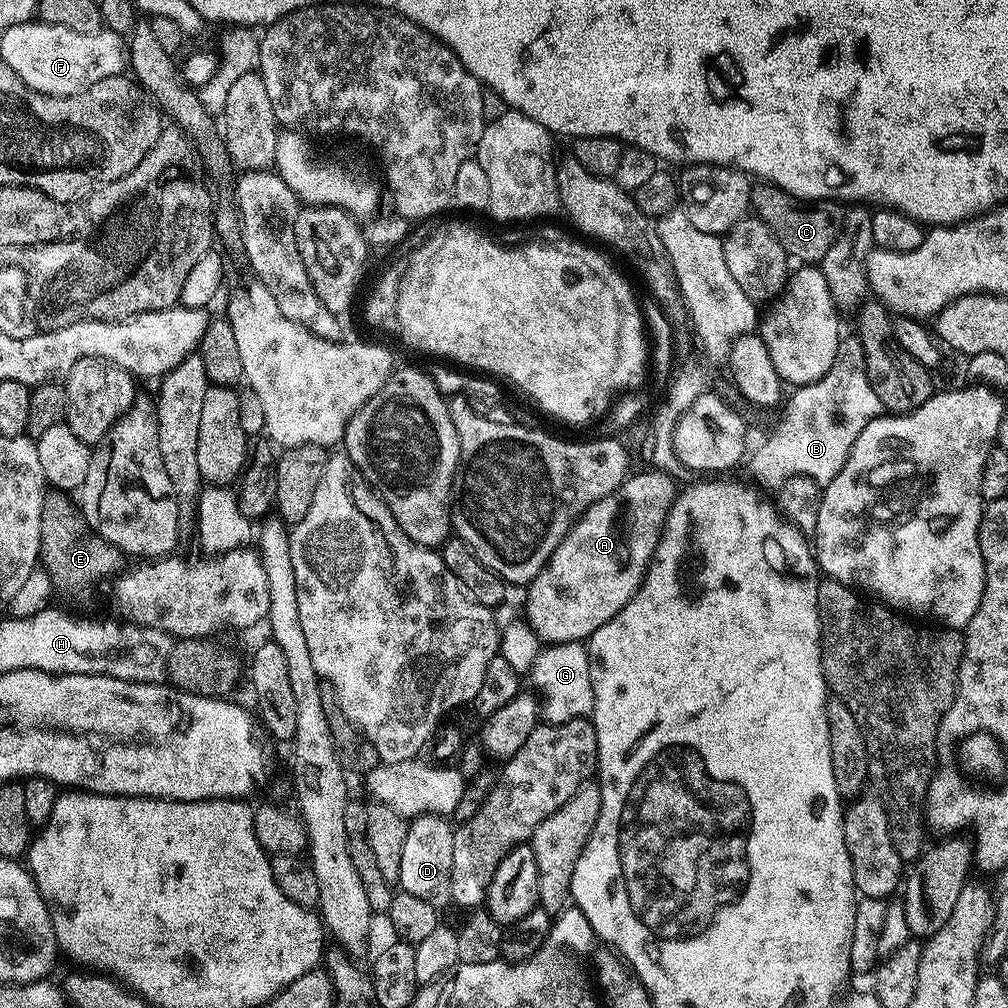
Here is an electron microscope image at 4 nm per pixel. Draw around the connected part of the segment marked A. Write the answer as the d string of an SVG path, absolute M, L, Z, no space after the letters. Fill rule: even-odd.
M649 471L640 472L637 476L629 475L614 491L606 494L606 498L595 500L576 519L572 529L560 539L554 554L550 554L544 568L527 585L528 597L524 600L522 616L545 645L587 641L594 630L598 630L598 626L606 626L606 622L610 622L610 618L614 618L614 614L618 614L618 610L622 610L622 606L626 606L626 602L640 588L655 557L672 503L678 495L678 484L673 477L665 472Z

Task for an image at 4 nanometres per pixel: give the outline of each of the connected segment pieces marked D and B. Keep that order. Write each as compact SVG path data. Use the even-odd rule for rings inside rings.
M418 816L409 823L406 842L402 842L402 870L399 891L414 894L422 902L430 902L437 910L452 904L450 874L454 866L454 828L443 816Z
M852 334L852 336L845 335L840 341L838 346L838 354L834 358L834 366L830 366L830 370L825 374L822 379L817 380L815 384L802 384L795 389L796 392L788 400L788 410L784 414L784 421L773 430L768 436L768 441L757 450L756 453L751 456L747 461L748 468L750 471L754 472L756 475L761 476L768 484L773 484L773 486L779 486L784 483L784 480L790 479L794 475L808 475L810 478L814 479L821 486L828 484L833 480L838 474L838 470L842 470L842 466L846 466L846 458L850 458L850 450L854 446L854 442L858 438L858 434L862 434L862 430L866 430L866 426L871 420L875 420L877 416L881 415L885 411L882 406L882 402L878 398L878 394L874 394L874 390L870 386L870 378L866 374L864 369L864 351L862 350L862 342L860 341L859 335Z

